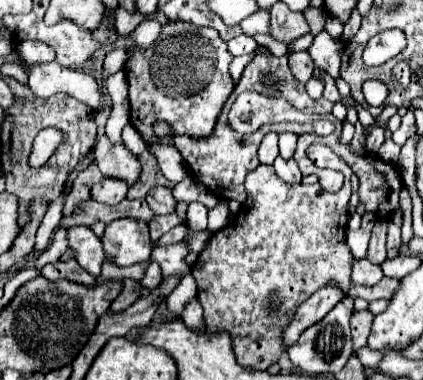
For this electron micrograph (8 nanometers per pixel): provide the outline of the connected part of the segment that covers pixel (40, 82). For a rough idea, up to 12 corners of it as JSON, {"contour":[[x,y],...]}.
{"contour":[[57,62],[29,68],[29,88],[39,98],[67,92],[99,108],[93,76]]}

